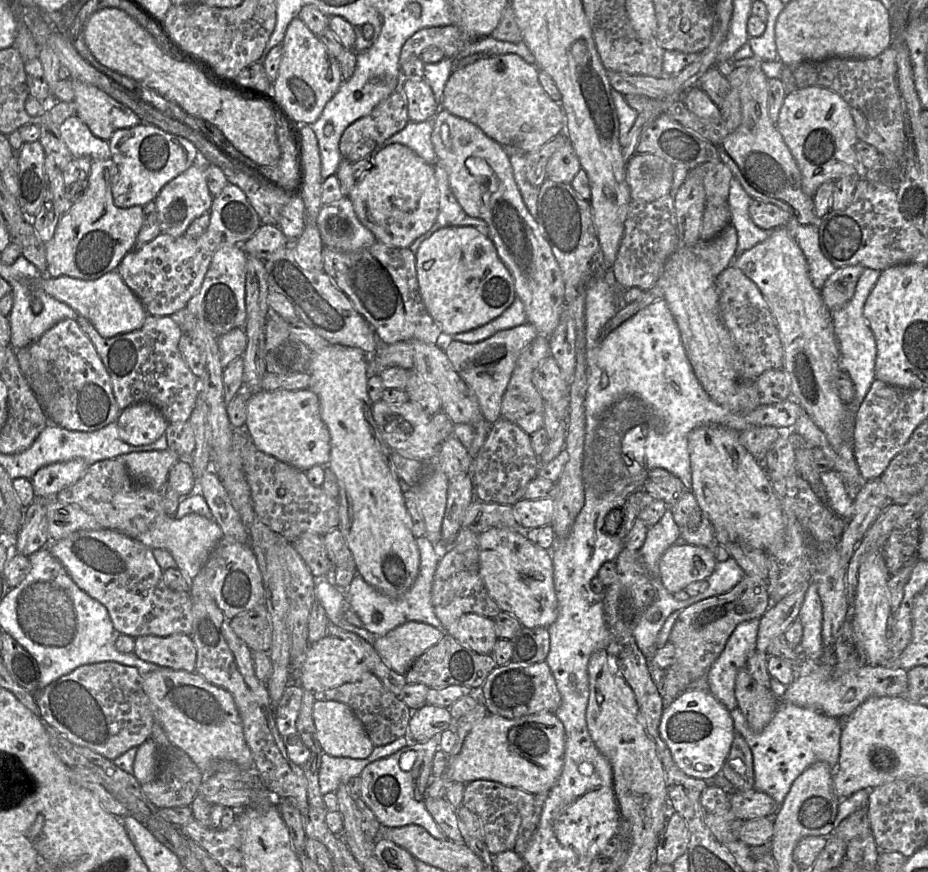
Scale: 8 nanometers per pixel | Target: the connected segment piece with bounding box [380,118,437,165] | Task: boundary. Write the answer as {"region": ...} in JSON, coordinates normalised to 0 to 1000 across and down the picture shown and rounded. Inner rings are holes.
{"region":[[[468,135],[456,140],[441,139],[435,148],[418,158],[409,169],[425,164],[434,165],[460,187],[469,189],[471,180],[464,162],[467,147]]]}

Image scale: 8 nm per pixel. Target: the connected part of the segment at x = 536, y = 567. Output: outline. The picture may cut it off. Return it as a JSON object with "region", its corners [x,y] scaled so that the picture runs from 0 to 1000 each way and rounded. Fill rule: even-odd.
{"region":[[[529,604],[515,614],[516,658],[520,670],[540,701],[553,705],[567,720],[591,720],[600,709],[601,690],[597,672],[597,654],[592,631],[574,624],[567,616],[569,607],[561,610],[545,604]]]}

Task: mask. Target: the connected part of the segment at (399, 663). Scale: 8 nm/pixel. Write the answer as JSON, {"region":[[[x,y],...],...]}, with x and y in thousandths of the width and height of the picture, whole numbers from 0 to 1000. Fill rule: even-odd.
{"region":[[[441,712],[422,721],[414,729],[405,731],[401,741],[422,768],[436,774],[446,759],[458,747],[470,740],[480,727],[481,725],[478,722],[473,722],[464,717]]]}

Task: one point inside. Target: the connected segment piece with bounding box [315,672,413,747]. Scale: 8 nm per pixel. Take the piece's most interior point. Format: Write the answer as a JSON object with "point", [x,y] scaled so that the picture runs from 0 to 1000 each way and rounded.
{"point":[415,822]}

